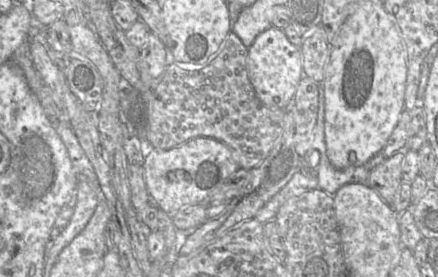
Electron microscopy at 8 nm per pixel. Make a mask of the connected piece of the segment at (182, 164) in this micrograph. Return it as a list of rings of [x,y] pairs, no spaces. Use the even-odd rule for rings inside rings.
[[[208,137],[191,139],[170,150],[153,149],[144,158],[147,192],[169,215],[186,206],[202,204],[238,169],[240,167],[235,162],[230,148]]]

